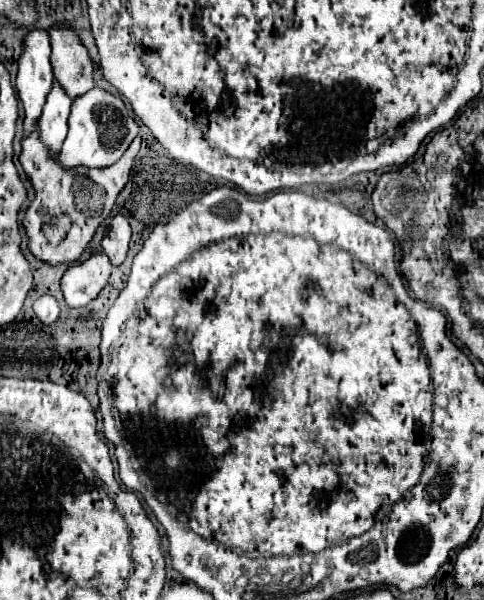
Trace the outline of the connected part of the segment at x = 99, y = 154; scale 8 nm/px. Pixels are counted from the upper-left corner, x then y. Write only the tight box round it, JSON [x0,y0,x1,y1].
[58,87,138,169]

